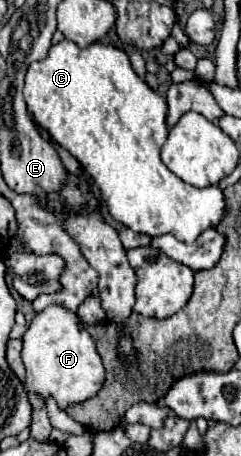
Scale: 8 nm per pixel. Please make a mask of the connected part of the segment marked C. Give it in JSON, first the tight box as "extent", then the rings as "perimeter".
{"extent":[23,40,225,242],"perimeter":[[[61,40],[49,48],[43,60],[29,66],[23,94],[37,124],[43,126],[61,148],[75,156],[99,186],[101,198],[107,202],[107,210],[117,222],[135,232],[149,234],[151,238],[171,232],[183,242],[193,242],[203,230],[217,226],[221,220],[225,202],[223,192],[217,186],[195,188],[177,178],[161,162],[159,152],[169,136],[169,128],[165,124],[167,102],[135,74],[125,50],[107,42],[93,42],[81,48],[71,40]]]}

